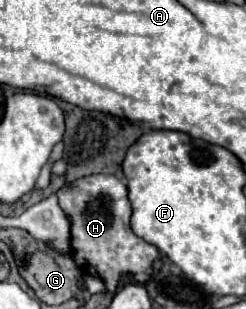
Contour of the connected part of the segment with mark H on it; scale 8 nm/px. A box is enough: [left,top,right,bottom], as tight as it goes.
[58,175,160,293]

